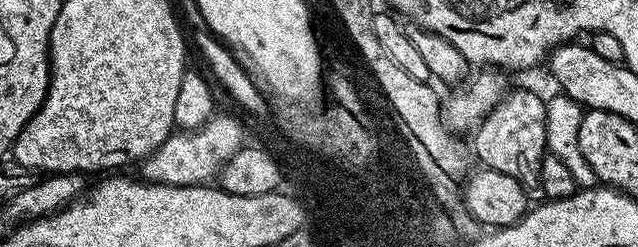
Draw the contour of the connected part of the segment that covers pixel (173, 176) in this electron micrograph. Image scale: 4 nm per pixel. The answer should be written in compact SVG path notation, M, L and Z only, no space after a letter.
M215 114L202 127L195 131L176 131L170 136L157 151L152 152L146 160L142 161L141 172L142 179L150 180L153 184L172 184L173 186L193 186L201 184L210 185L212 181L218 177L219 172L225 166L225 162L229 162L229 158L233 158L233 154L237 154L237 150L244 147L243 128L231 116L220 116Z

